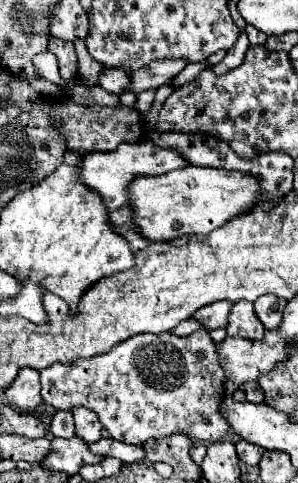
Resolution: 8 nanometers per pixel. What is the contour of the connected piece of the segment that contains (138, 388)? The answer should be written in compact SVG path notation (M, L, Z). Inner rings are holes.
M173 332L161 334L137 334L119 342L113 350L79 358L71 364L53 364L41 370L41 396L55 410L71 410L85 406L97 412L101 424L109 430L111 438L125 444L145 444L151 438L163 438L169 434L185 434L193 440L219 442L227 436L227 420L219 412L219 404L225 394L225 372L219 366L215 342L207 332L193 332L189 336L177 336Z

